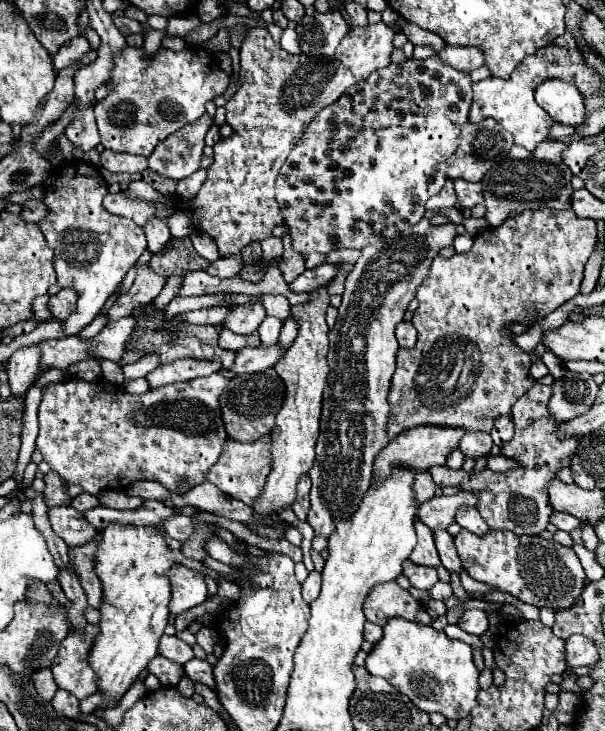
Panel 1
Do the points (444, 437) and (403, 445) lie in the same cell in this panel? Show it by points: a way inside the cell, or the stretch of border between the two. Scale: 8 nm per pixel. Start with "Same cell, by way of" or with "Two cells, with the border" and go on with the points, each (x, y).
Same cell, by way of (424, 442)

